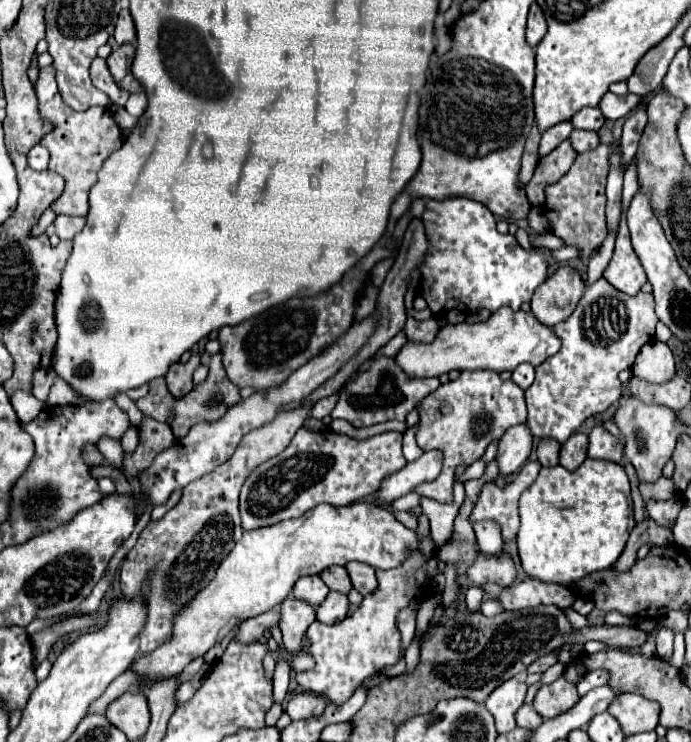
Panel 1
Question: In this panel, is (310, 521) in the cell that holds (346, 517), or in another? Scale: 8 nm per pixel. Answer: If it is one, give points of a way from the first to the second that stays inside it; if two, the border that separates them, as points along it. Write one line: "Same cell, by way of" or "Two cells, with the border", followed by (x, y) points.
Same cell, by way of (317, 522)

